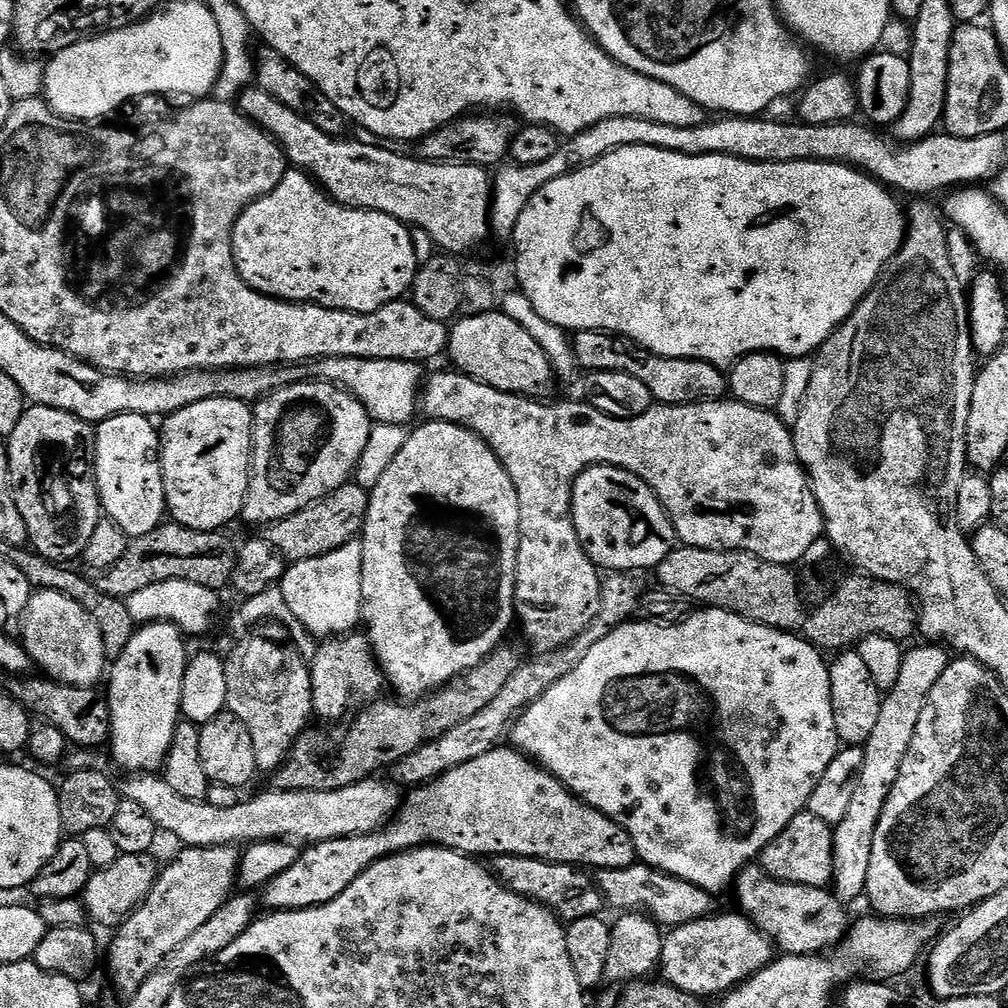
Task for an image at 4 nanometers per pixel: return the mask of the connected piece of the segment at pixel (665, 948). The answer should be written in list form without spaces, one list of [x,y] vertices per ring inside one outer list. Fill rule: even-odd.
[[[739,911],[701,916],[698,920],[677,923],[662,942],[659,975],[667,983],[691,996],[709,998],[727,994],[758,974],[774,959],[774,941]]]

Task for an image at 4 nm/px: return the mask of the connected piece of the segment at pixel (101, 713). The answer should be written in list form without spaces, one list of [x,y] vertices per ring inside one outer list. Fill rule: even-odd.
[[[24,674],[19,678],[12,678],[6,684],[6,690],[35,719],[50,722],[50,726],[58,726],[66,737],[69,745],[80,750],[100,750],[109,743],[112,734],[110,722],[110,706],[107,695],[99,687],[83,688],[59,684],[57,680],[45,678],[40,674]]]

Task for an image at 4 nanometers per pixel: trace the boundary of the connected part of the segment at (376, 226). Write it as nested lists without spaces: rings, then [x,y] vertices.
[[[290,170],[270,194],[258,198],[234,226],[232,253],[238,274],[250,287],[278,300],[320,304],[351,312],[373,312],[407,297],[418,267],[407,224],[381,212],[337,204],[307,172]]]

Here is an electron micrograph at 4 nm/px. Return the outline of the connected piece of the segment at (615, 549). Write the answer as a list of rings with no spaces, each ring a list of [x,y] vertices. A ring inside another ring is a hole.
[[[595,464],[572,484],[574,530],[594,563],[604,570],[655,570],[677,547],[672,520],[658,497],[634,474],[609,464]]]

